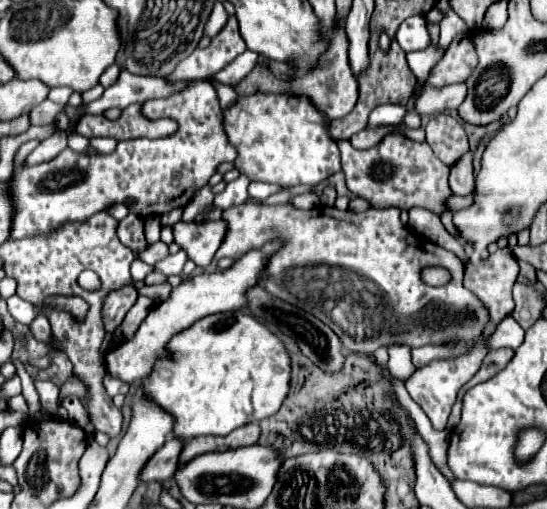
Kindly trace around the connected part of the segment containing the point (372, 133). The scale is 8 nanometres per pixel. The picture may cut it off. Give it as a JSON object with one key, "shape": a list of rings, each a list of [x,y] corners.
{"shape":[[[393,126],[379,128],[379,130],[362,130],[361,132],[354,134],[349,139],[349,142],[356,149],[368,149],[377,145],[383,140],[383,136],[387,136],[391,130],[393,130]]]}

